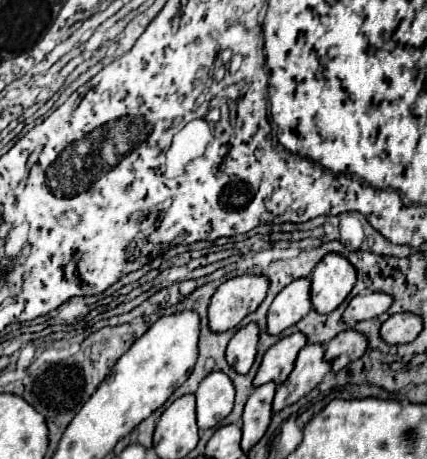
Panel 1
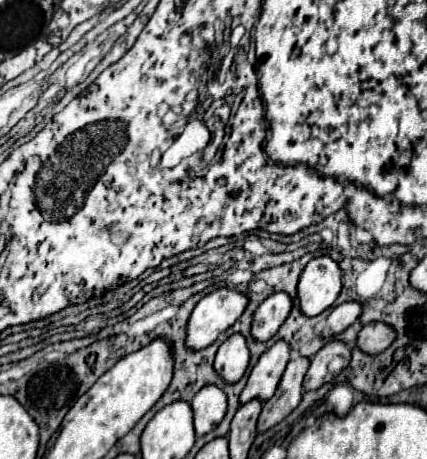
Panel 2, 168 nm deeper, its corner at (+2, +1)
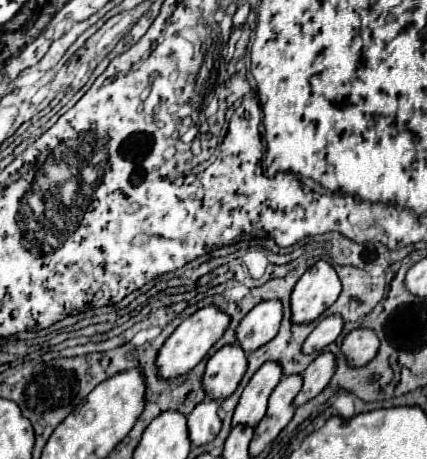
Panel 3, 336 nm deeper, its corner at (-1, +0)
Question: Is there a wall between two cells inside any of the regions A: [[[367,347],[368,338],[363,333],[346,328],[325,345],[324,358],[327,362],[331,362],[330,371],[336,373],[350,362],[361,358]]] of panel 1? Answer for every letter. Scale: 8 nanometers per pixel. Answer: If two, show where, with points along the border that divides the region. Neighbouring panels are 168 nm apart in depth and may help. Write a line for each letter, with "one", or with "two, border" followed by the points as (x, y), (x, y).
A: one

